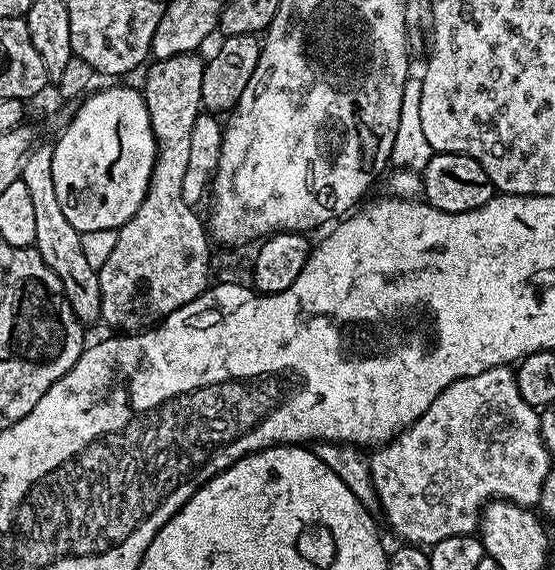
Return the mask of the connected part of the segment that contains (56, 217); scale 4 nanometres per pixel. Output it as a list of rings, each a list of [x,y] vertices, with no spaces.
[[[40,143],[30,149],[29,156],[24,164],[22,181],[28,186],[28,195],[32,197],[32,215],[36,217],[36,238],[33,247],[44,258],[44,262],[60,278],[64,286],[64,294],[83,325],[98,324],[101,314],[101,292],[98,281],[99,269],[93,268],[84,259],[82,233],[68,222],[64,209],[56,198],[56,182],[52,182],[52,154],[53,147],[49,143]]]

